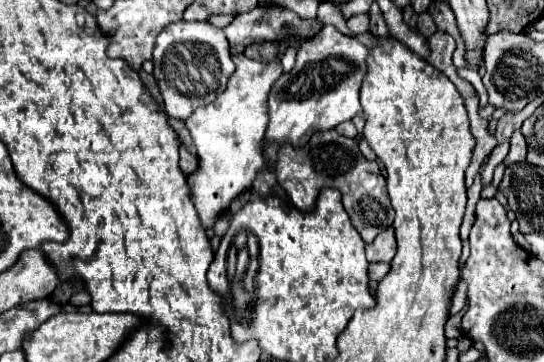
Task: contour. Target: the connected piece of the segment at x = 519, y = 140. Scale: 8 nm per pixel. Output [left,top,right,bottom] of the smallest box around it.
[503,130,527,166]

